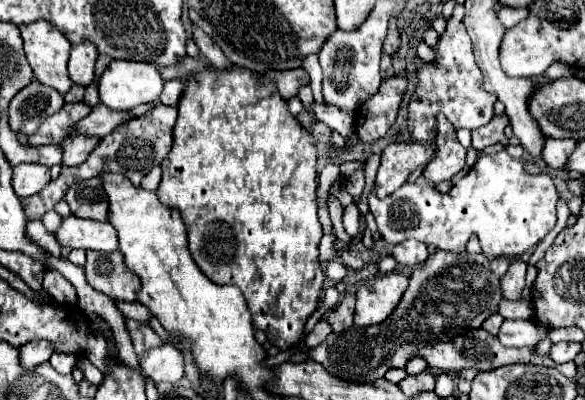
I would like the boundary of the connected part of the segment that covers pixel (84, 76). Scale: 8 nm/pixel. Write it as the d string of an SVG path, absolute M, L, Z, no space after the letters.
M84 40L72 46L68 70L70 70L70 78L74 80L74 84L88 86L94 80L96 58L98 58L98 48L92 42Z

